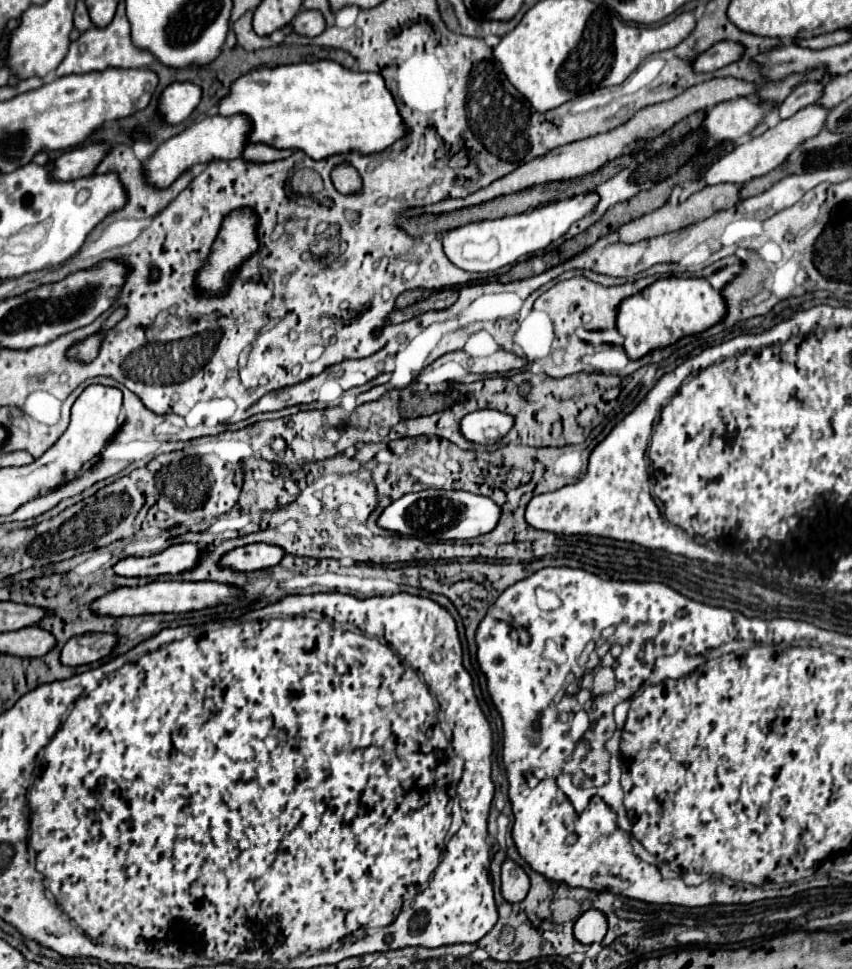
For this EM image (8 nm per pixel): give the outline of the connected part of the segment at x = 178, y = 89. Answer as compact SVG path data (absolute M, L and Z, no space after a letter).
M175 81L169 87L165 87L165 91L161 93L157 115L169 125L179 125L193 113L199 101L201 101L199 85L189 81L183 83Z

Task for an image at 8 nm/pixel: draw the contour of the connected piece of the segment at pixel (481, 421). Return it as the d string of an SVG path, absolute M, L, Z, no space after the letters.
M483 409L473 411L463 417L461 433L465 439L479 443L479 445L493 445L501 437L505 437L513 427L513 417L501 413L497 409Z

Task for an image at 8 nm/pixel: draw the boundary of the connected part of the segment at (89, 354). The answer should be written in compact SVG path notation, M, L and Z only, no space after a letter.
M101 333L87 337L85 341L77 343L73 349L69 349L69 355L71 355L71 357L79 357L81 361L91 361L91 359L95 359L95 357L97 357L97 353L99 353L101 337L103 337Z

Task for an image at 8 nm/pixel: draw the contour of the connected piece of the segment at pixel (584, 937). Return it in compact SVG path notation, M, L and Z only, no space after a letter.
M587 909L575 921L575 939L579 943L601 943L607 933L607 919L599 909Z

